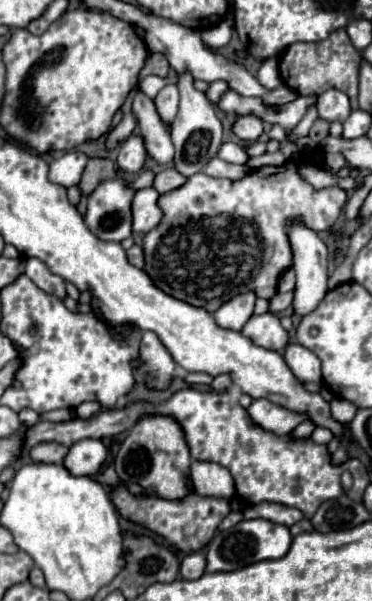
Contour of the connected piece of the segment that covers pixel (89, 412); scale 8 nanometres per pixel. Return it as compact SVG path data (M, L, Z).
M97 401L85 402L76 408L76 416L80 419L89 419L101 410Z

